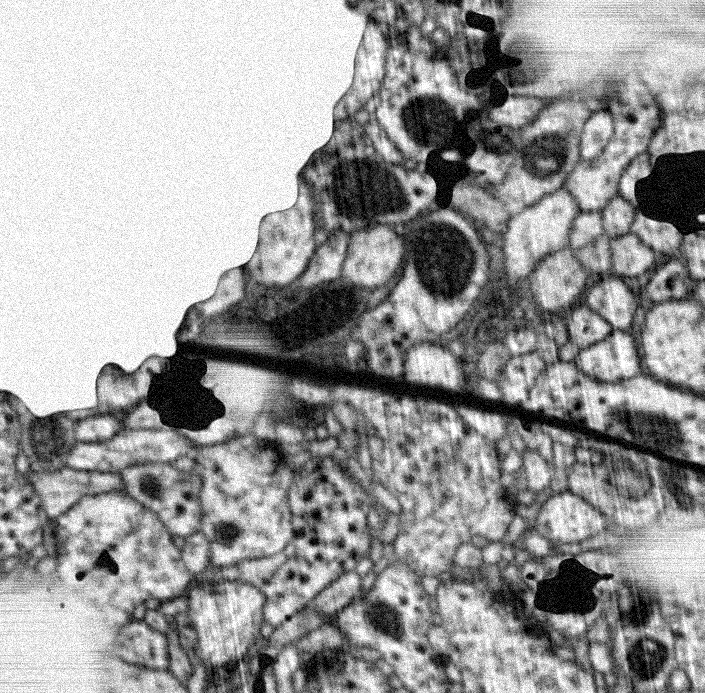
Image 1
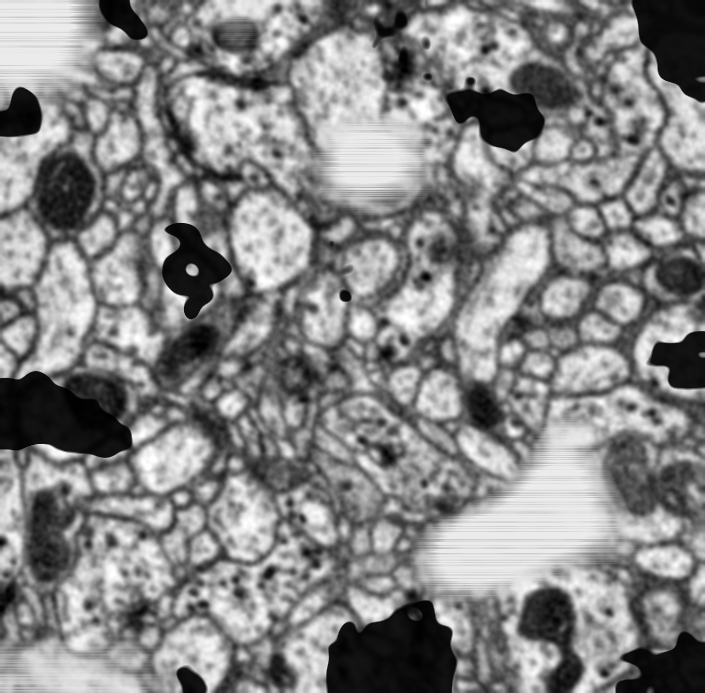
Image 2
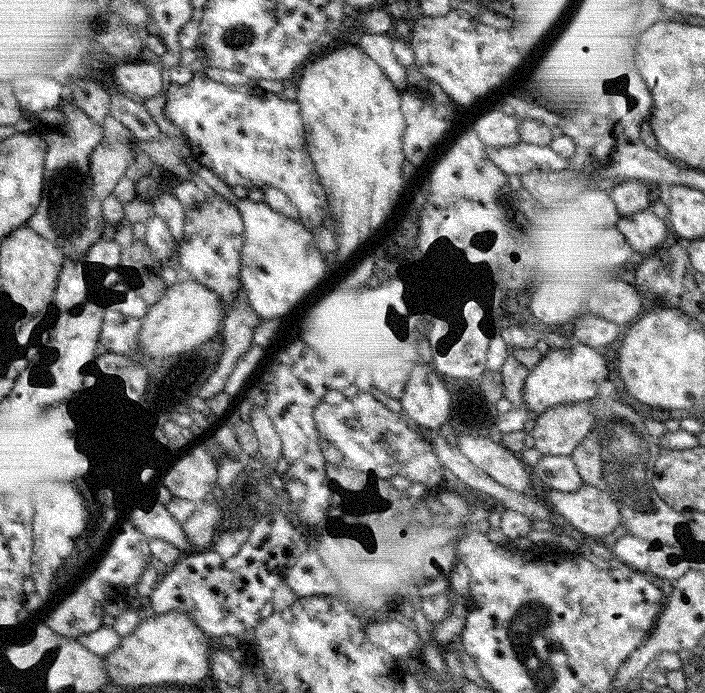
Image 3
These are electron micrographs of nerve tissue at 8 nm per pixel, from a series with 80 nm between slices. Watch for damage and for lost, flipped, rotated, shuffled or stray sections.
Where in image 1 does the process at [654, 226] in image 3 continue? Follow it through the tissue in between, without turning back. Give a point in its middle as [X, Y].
[662, 229]

